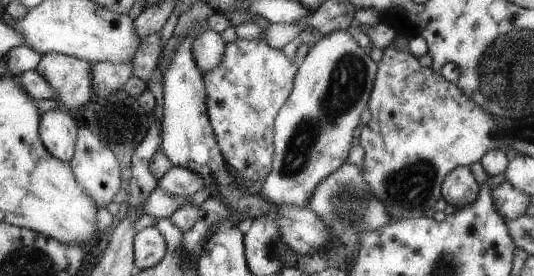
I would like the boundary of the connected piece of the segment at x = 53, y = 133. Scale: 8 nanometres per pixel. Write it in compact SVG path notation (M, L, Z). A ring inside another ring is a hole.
M60 108L50 109L39 117L40 138L44 146L53 157L64 162L74 156L78 127L74 117Z

